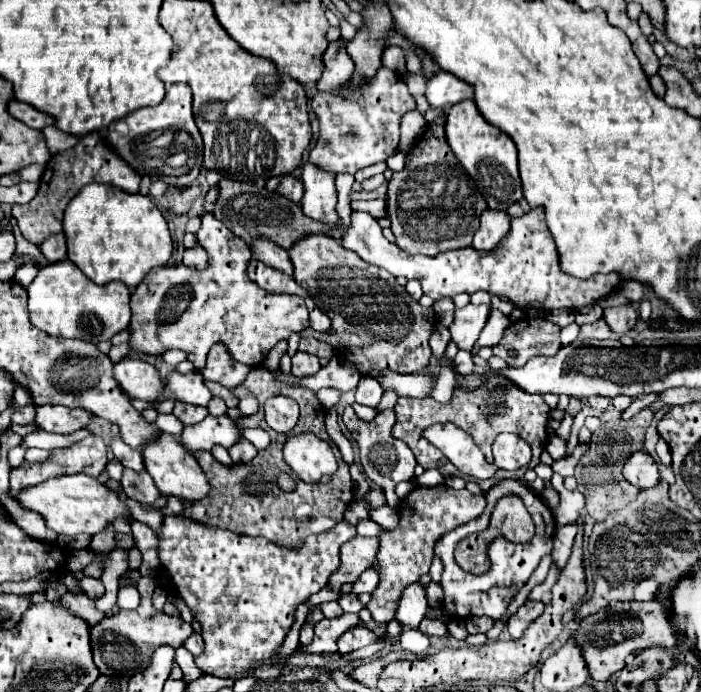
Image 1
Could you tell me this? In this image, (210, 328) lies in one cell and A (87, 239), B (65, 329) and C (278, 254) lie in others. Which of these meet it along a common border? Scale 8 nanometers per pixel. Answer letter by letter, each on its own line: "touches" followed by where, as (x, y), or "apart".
A: touches (147, 273)
B: touches (130, 309)
C: touches (251, 251)

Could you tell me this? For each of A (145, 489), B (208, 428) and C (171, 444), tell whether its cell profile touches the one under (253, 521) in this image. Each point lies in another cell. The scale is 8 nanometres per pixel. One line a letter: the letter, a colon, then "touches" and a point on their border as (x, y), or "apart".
A: apart
B: touches (203, 450)
C: touches (205, 476)

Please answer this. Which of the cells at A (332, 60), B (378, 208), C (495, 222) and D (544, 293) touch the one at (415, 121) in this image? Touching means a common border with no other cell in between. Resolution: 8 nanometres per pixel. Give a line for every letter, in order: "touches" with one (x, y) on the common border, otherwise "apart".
A: apart
B: apart
C: apart
D: apart

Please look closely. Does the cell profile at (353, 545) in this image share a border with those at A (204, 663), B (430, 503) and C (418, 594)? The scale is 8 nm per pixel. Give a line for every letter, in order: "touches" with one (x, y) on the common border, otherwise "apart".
A: touches (340, 559)
B: touches (378, 550)
C: apart

